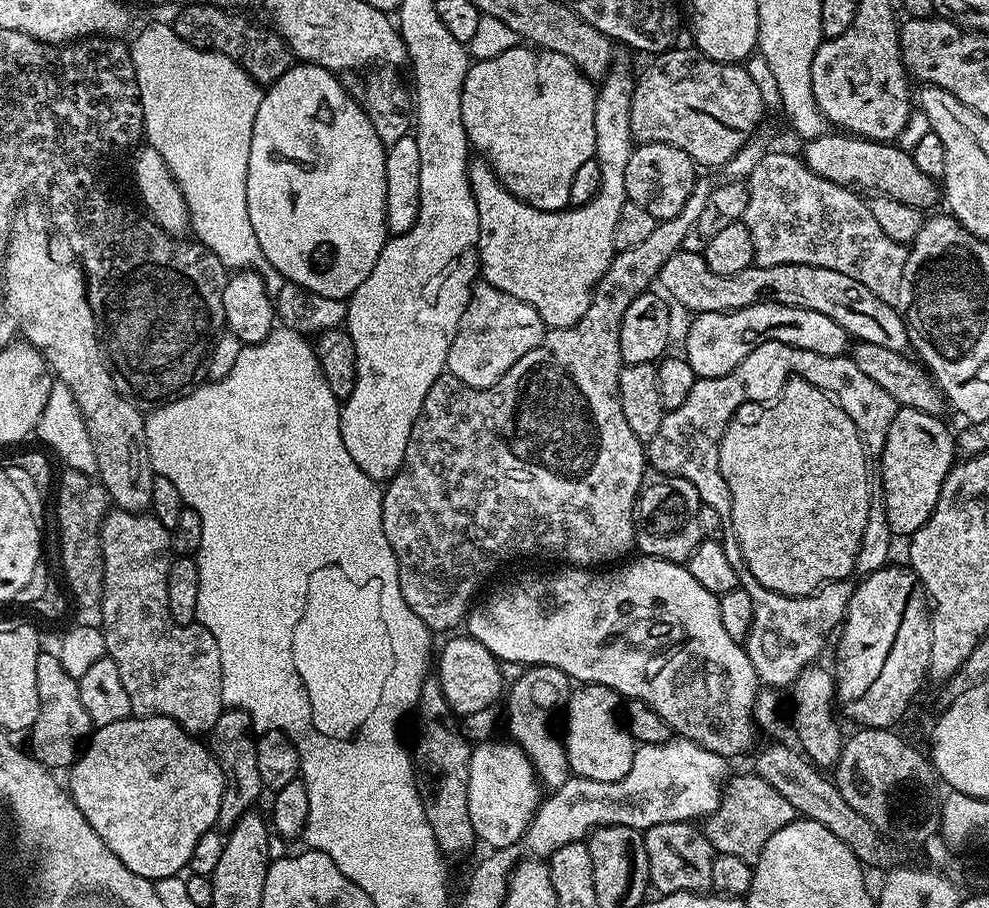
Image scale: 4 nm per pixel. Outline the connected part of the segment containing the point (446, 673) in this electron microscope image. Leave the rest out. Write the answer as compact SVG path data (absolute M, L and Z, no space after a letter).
M461 634L453 635L444 649L439 649L438 664L440 660L440 673L438 679L442 686L442 692L446 702L456 713L457 717L463 718L474 714L474 710L486 710L497 703L496 699L501 696L506 688L506 681L500 672L501 661L482 642L478 642L472 636Z

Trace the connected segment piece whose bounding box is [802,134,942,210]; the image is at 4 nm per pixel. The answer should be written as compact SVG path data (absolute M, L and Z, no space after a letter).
M825 134L807 141L803 145L802 159L804 165L814 174L818 174L822 178L834 181L843 188L851 188L853 190L863 190L868 194L879 194L889 196L898 202L906 202L906 206L914 206L921 210L932 208L942 200L941 185L930 175L922 174L922 170L918 170L918 165L914 163L911 151L907 148L901 148L899 143L885 142L882 140L865 140L851 134L836 134L840 136L832 136L833 134Z

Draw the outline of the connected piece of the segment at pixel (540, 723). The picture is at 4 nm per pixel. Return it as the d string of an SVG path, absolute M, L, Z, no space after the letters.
M534 664L525 667L522 678L511 681L508 696L508 708L512 711L512 721L508 724L511 739L528 756L532 768L543 787L555 790L567 782L570 769L568 767L568 753L563 743L552 737L548 723L552 720L552 712L565 707L574 687L573 681L562 670L545 664Z

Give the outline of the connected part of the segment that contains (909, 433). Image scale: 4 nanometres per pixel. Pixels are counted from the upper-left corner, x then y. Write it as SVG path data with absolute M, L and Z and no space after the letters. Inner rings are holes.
M897 407L894 422L886 434L886 446L882 450L880 484L884 487L882 499L886 506L887 531L896 536L910 538L928 521L940 497L944 479L957 459L954 432L944 425L938 416L922 410Z

